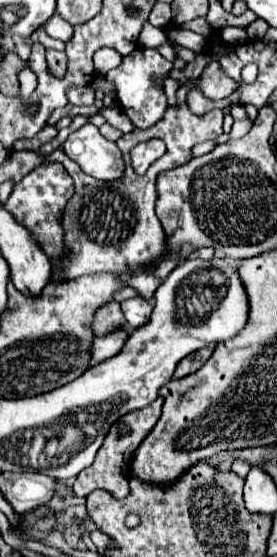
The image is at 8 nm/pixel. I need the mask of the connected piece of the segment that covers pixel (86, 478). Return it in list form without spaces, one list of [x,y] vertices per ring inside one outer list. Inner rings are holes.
[[[157,398],[149,406],[139,408],[135,412],[129,412],[127,416],[121,416],[109,428],[109,432],[103,440],[103,446],[99,448],[99,452],[95,456],[95,462],[89,468],[85,468],[83,472],[79,472],[79,476],[75,478],[75,484],[73,484],[75,496],[85,498],[93,490],[107,490],[107,492],[111,492],[111,496],[117,496],[117,500],[127,496],[127,492],[129,492],[129,466],[131,466],[133,452],[143,442],[143,438],[151,432],[151,428],[157,424],[157,420],[161,416],[161,406],[163,406],[163,398]]]

